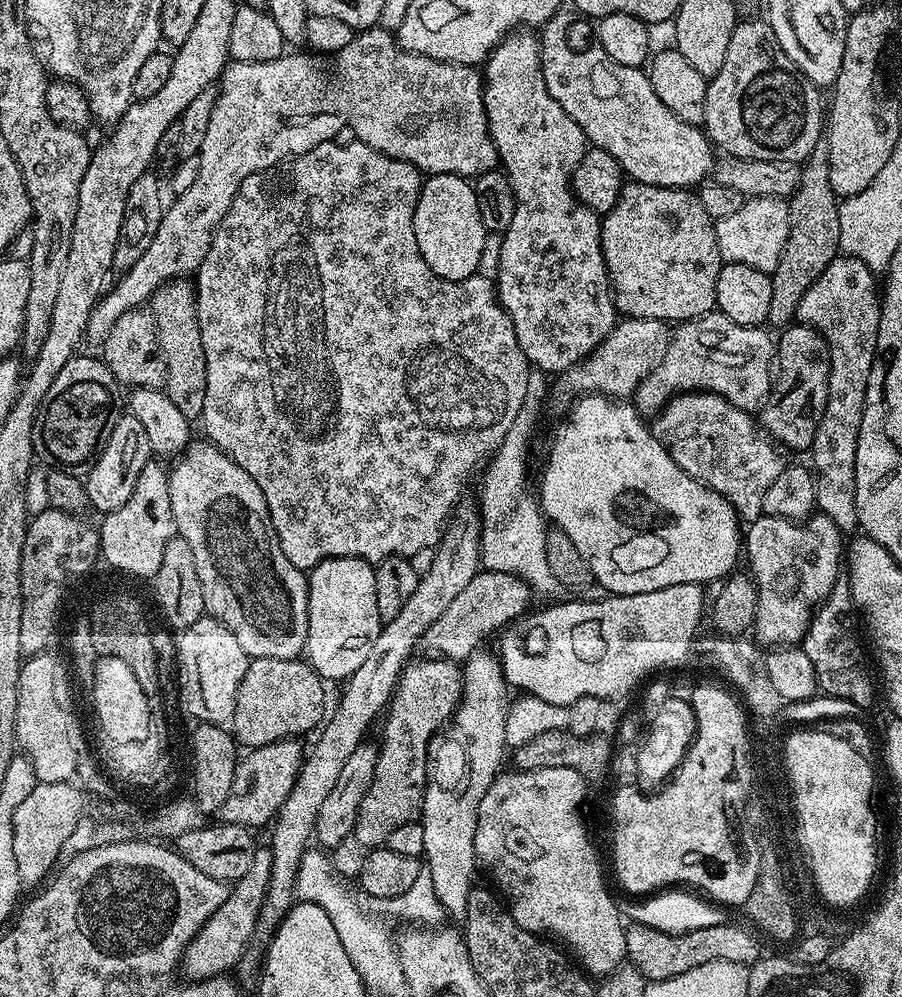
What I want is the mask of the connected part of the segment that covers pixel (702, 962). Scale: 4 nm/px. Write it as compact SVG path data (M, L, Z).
M731 922L718 926L706 926L693 932L663 932L645 924L629 923L624 930L626 938L626 960L633 968L637 968L645 981L669 980L678 978L678 974L686 974L686 970L694 970L694 966L706 966L706 962L738 962L748 966L757 959L756 940L744 928L735 928Z

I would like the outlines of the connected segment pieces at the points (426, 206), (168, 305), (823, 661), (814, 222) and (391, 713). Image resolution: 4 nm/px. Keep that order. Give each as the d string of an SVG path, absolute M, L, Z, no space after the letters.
M437 172L429 175L421 183L418 206L414 210L414 238L418 238L418 250L426 258L426 266L447 280L465 280L481 271L480 263L484 260L484 247L490 240L490 234L478 214L478 198L475 187L465 177Z
M177 278L163 284L150 301L150 311L158 330L158 346L166 362L167 378L164 391L170 402L186 414L188 421L195 421L204 415L206 402L206 350L202 350L202 332L198 330L196 313L196 290L193 281Z
M837 582L823 604L813 612L802 647L806 658L810 658L810 663L814 666L816 683L823 695L846 699L863 710L868 710L876 696L878 700L878 684L874 679L873 665L872 668L868 665L869 653L866 648L864 653L864 648L860 645L856 620L858 624L858 609L852 601L852 590L847 583Z
M821 138L800 171L800 185L796 187L796 194L791 197L788 205L790 234L784 247L782 262L778 262L775 272L771 273L772 293L767 323L773 324L776 330L793 323L798 302L802 302L802 294L810 290L812 283L824 273L826 266L830 266L830 262L836 259L840 252L839 209L840 200L830 186L828 142L827 139Z
M443 658L423 659L413 659L404 665L383 717L384 733L378 739L374 778L366 798L362 798L356 819L354 840L364 850L387 845L396 827L411 824L421 815L424 787L428 784L428 747L432 737L447 725L460 704L464 685L461 665Z

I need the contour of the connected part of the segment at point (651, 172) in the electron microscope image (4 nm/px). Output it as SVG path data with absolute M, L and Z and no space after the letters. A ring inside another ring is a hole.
M567 11L556 12L538 32L542 74L554 102L582 126L589 145L606 150L620 163L625 177L635 183L685 190L703 184L714 172L712 141L697 125L682 122L678 114L662 106L662 98L654 94L647 71L614 62L598 43L586 50L574 50L567 37L574 16Z

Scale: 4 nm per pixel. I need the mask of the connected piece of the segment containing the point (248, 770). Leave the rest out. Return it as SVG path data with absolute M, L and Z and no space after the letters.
M293 738L247 751L246 756L237 761L232 782L234 792L224 808L224 816L242 823L249 830L256 830L256 827L266 823L269 825L296 786L296 778L306 755L301 744L301 741Z

